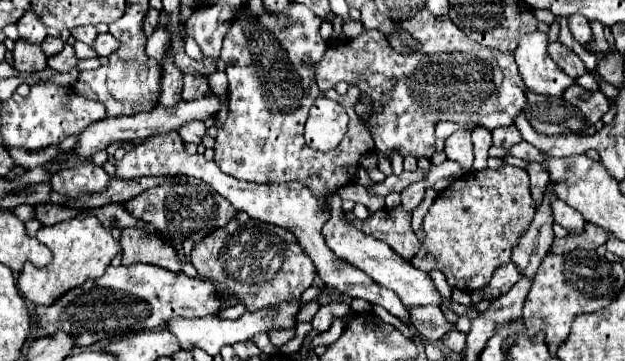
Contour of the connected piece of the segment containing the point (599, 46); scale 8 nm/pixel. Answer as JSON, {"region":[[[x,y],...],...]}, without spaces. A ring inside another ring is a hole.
{"region":[[[592,21],[590,27],[593,31],[593,41],[589,43],[587,51],[591,53],[606,52],[609,49],[609,44],[604,37],[604,26],[598,21]]]}

